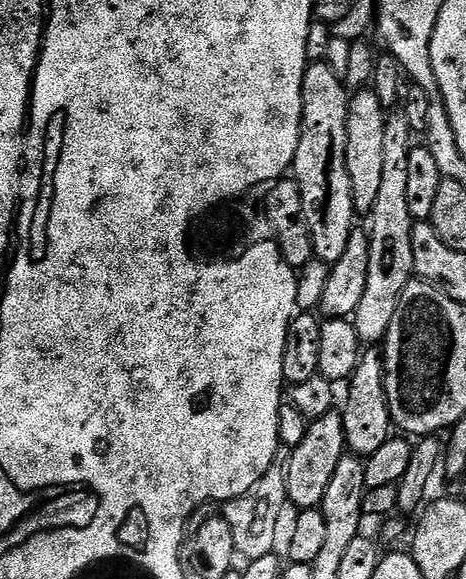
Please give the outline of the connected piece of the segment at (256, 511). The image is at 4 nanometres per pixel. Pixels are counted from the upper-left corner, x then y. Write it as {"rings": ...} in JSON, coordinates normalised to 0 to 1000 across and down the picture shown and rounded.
{"rings":[[[601,772],[590,782],[590,801],[552,827],[552,834],[526,855],[485,867],[476,874],[474,889],[489,900],[500,917],[504,953],[515,964],[530,962],[532,971],[560,965],[569,959],[590,955],[590,926],[599,921],[599,891],[607,877],[618,877],[616,864],[616,807],[624,791],[624,775]]]}

